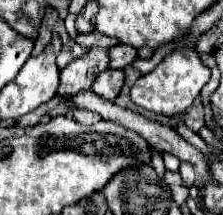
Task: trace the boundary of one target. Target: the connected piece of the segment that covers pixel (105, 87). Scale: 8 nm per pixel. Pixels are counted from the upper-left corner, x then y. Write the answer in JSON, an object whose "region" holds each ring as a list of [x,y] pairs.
{"region":[[[105,70],[93,82],[93,92],[105,100],[113,100],[123,86],[123,70]]]}

